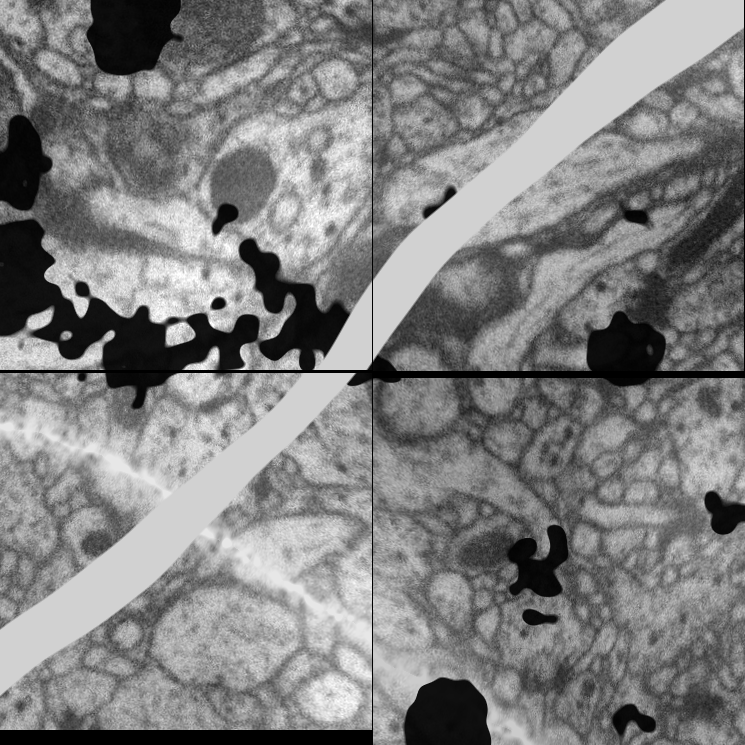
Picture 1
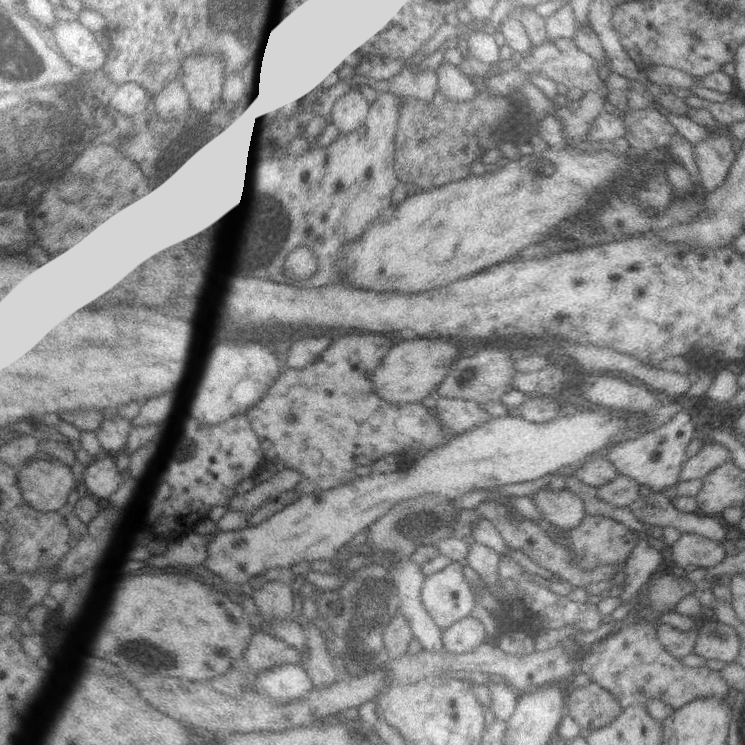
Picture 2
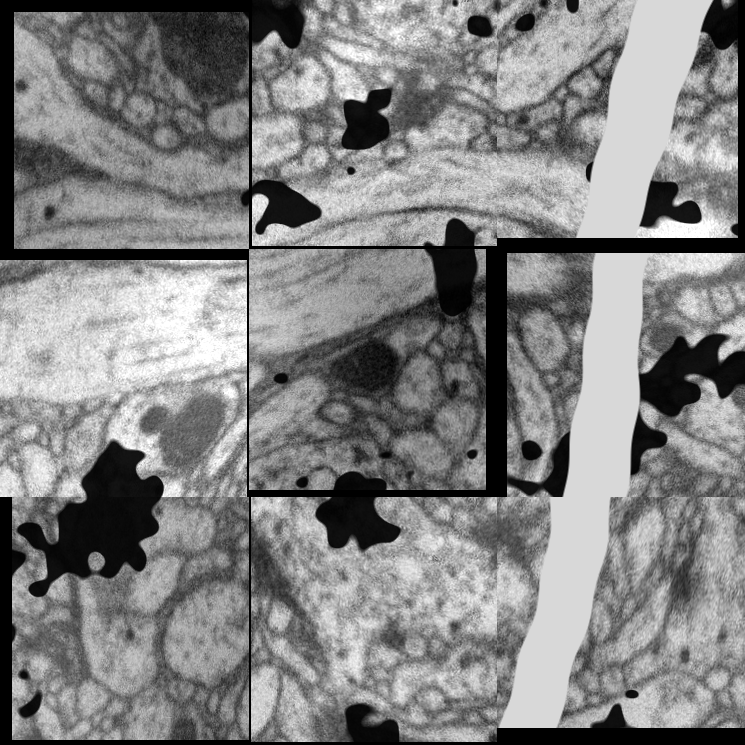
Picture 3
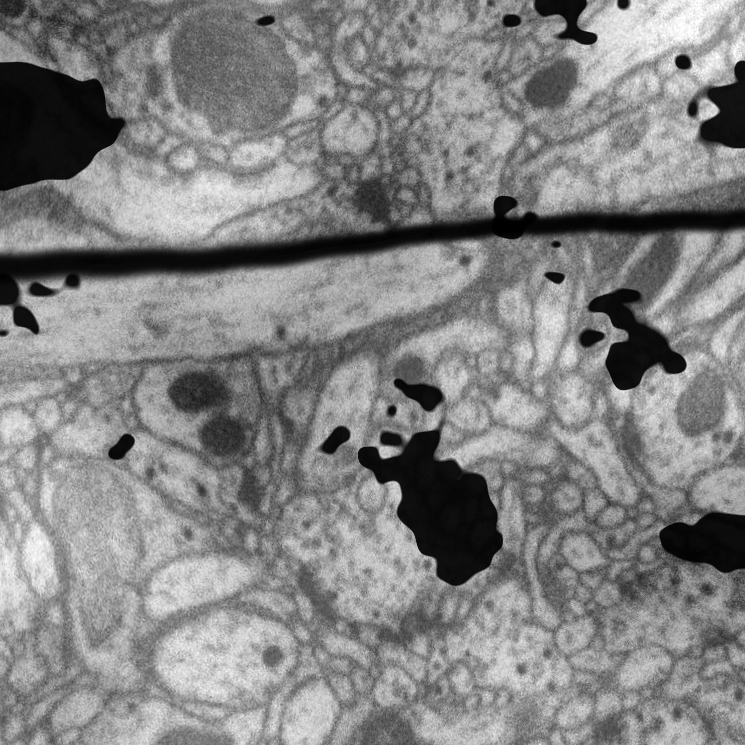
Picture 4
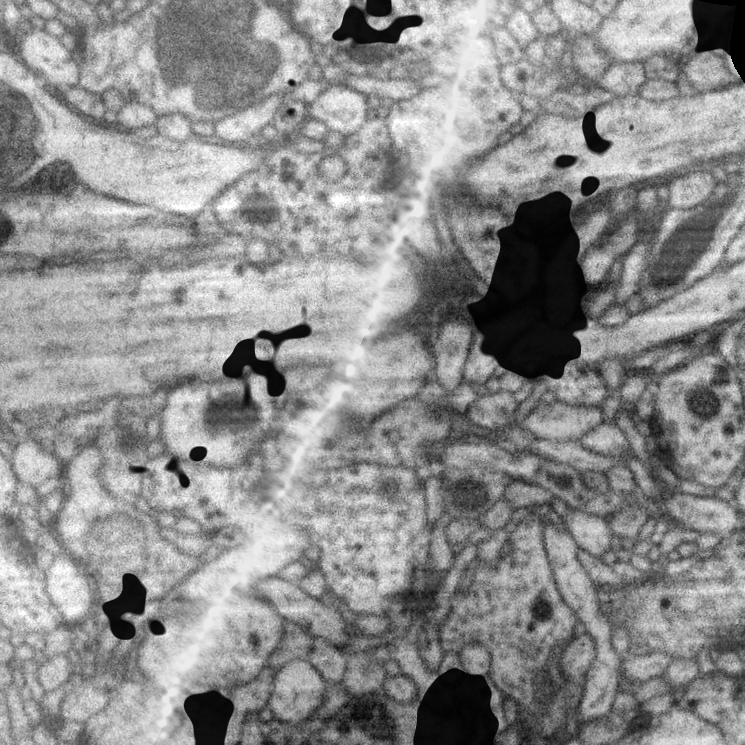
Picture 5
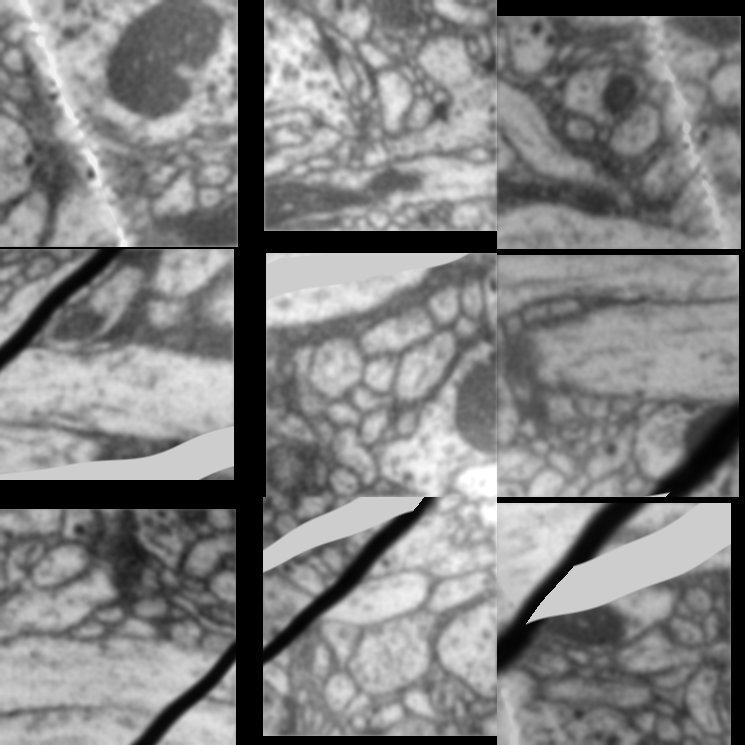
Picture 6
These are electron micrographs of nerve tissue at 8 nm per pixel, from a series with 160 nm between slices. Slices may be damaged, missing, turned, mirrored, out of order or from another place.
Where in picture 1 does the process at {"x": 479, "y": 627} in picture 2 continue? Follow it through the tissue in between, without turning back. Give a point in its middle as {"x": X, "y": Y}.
{"x": 509, "y": 686}

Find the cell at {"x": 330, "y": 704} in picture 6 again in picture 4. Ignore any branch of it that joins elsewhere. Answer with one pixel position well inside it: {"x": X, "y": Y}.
{"x": 78, "y": 710}

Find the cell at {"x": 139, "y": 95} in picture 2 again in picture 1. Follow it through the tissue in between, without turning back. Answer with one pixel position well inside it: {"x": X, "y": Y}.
{"x": 60, "y": 68}

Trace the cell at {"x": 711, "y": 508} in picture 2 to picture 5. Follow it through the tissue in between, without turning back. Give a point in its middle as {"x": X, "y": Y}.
{"x": 701, "y": 425}

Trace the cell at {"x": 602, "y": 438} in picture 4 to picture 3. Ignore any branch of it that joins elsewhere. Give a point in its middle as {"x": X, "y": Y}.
{"x": 705, "y": 457}

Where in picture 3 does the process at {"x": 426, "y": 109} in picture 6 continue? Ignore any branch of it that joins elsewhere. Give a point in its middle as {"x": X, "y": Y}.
{"x": 645, "y": 627}

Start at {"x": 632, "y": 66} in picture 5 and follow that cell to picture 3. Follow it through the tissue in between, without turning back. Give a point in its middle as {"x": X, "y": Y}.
{"x": 586, "y": 84}

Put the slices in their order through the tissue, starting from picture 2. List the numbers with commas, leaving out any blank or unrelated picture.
2, 1, 5, 4, 3, 6

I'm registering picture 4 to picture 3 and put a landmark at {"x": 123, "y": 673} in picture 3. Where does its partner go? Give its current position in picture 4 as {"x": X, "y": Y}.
{"x": 105, "y": 691}

